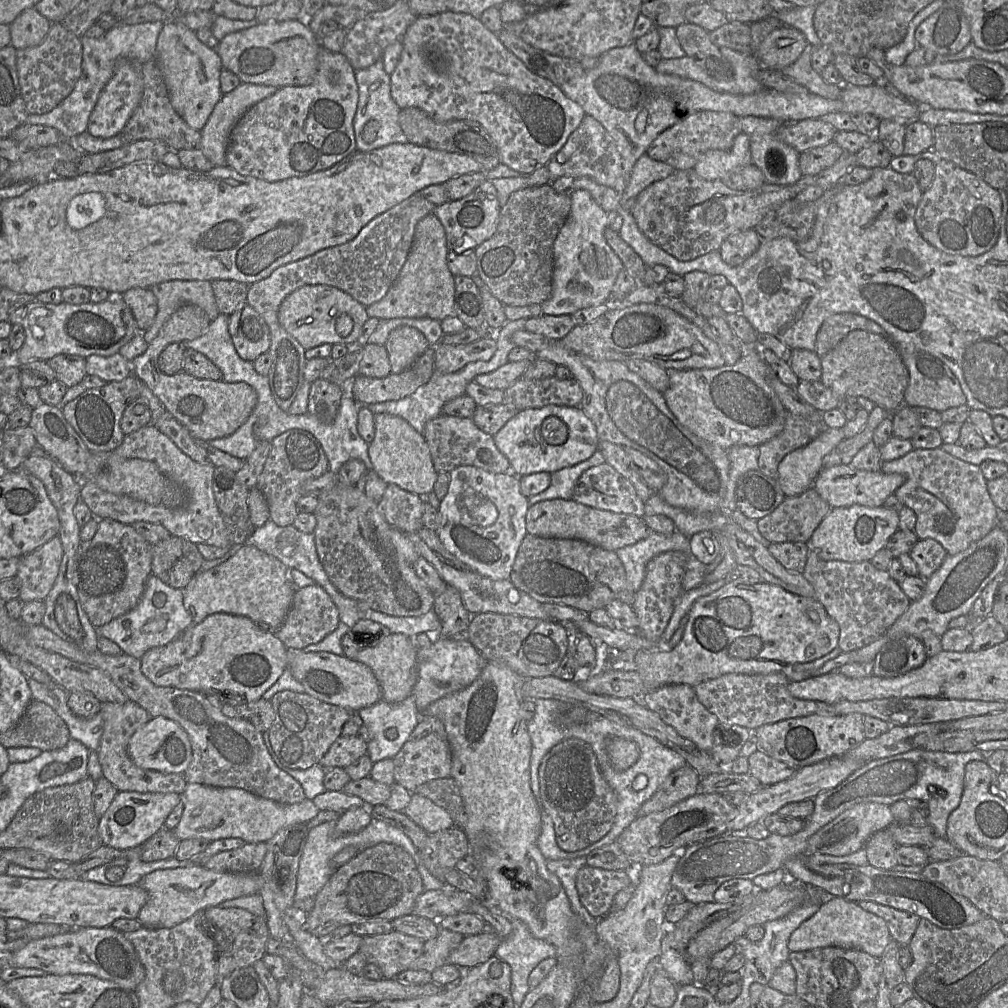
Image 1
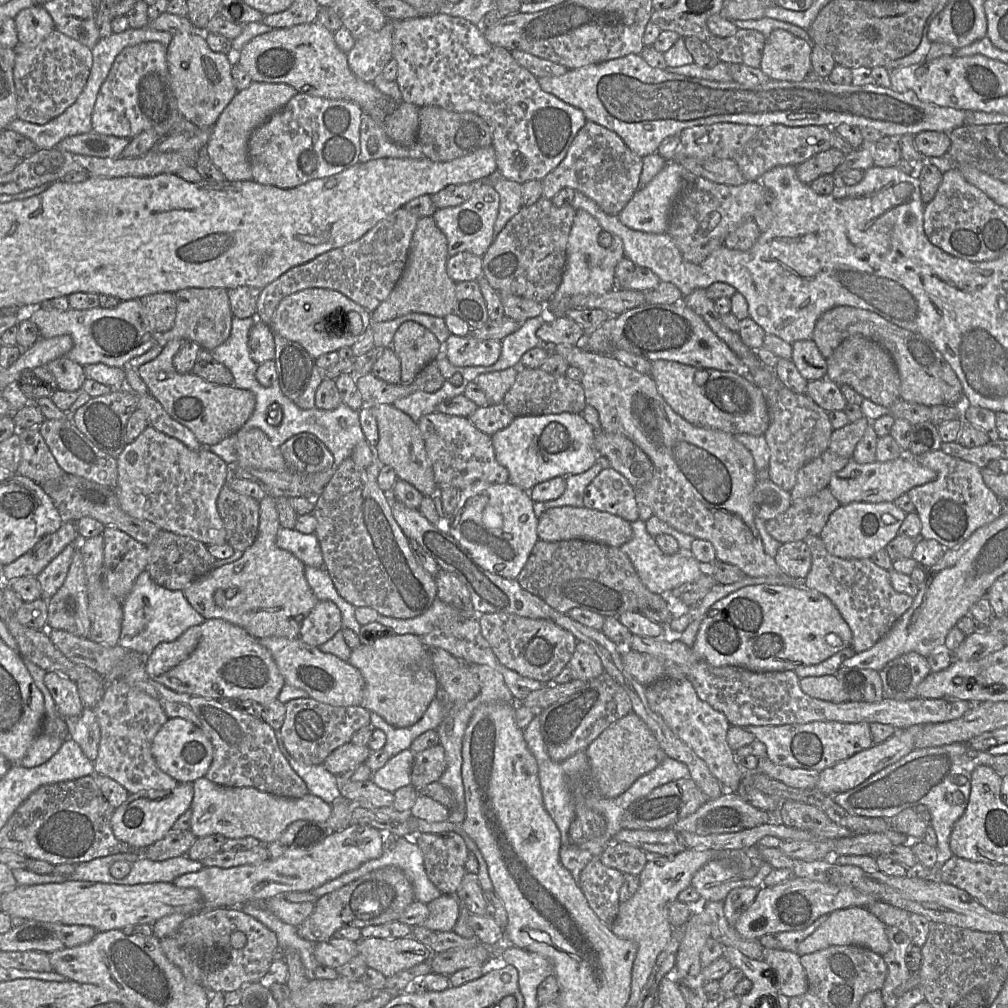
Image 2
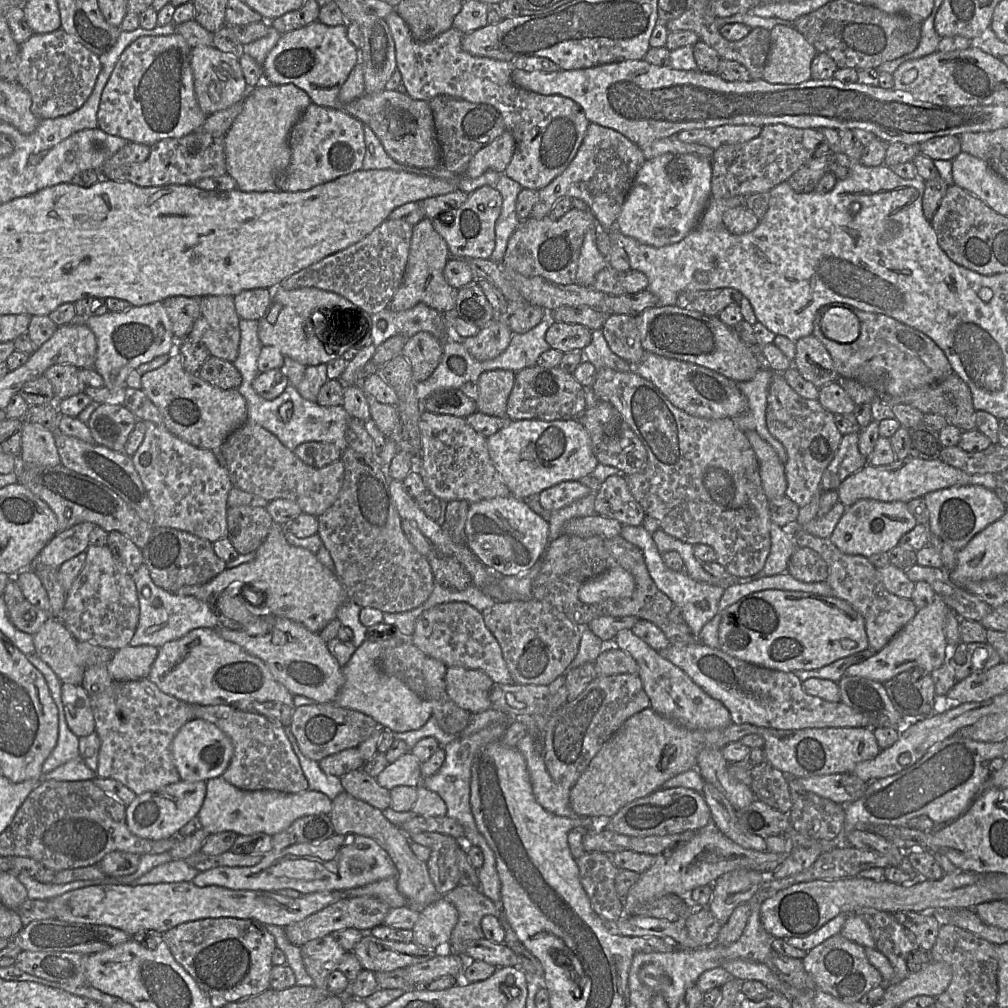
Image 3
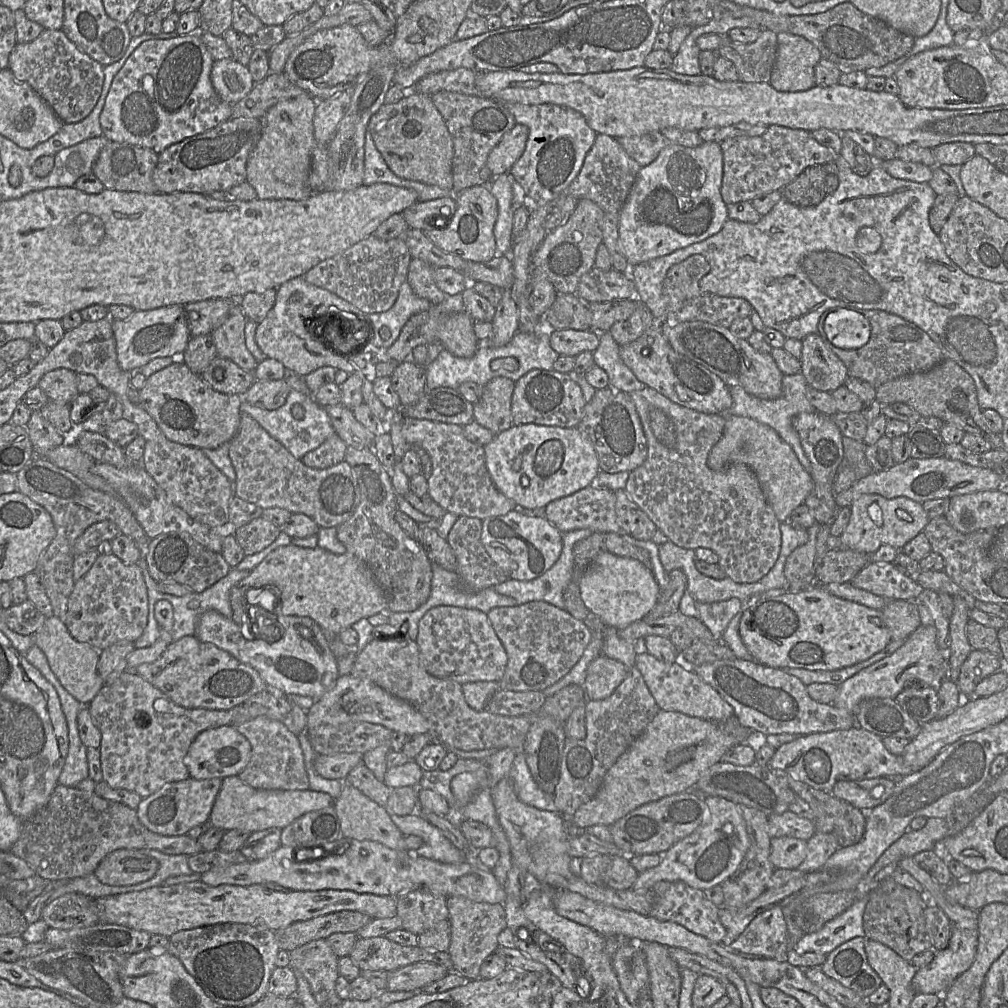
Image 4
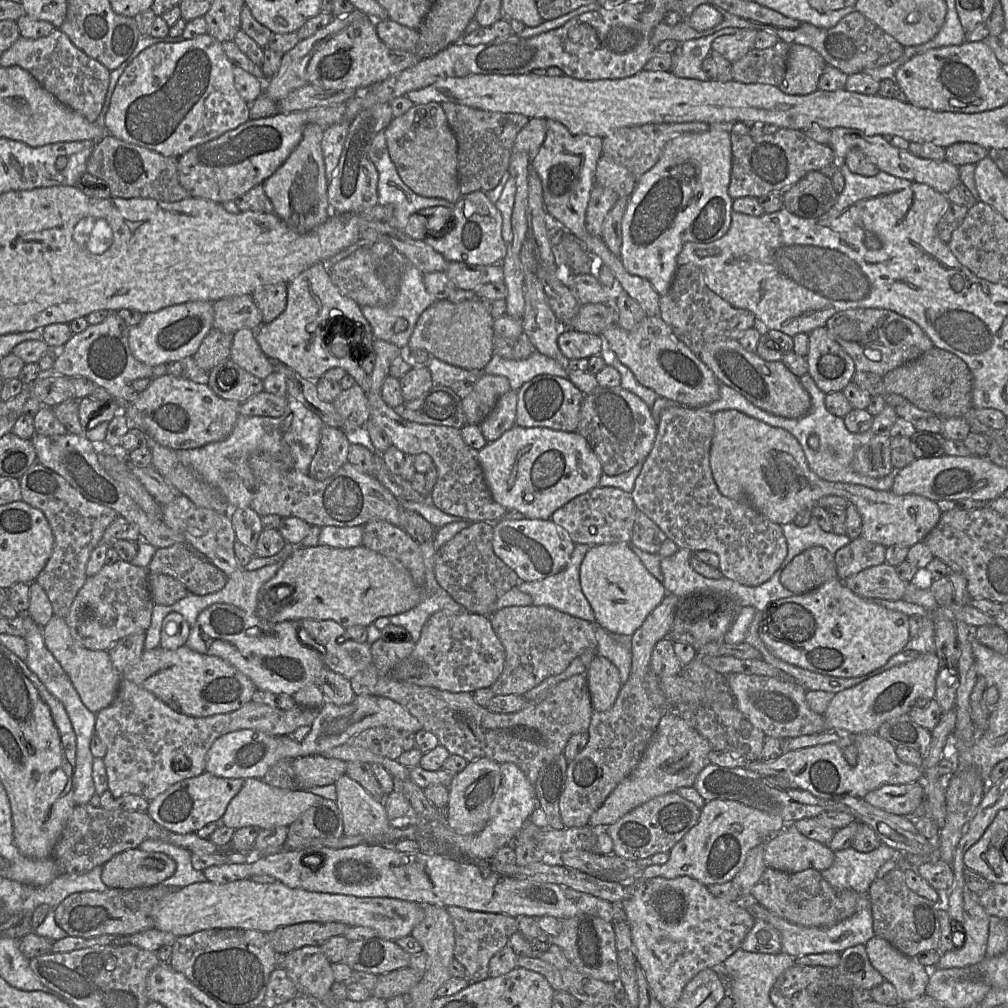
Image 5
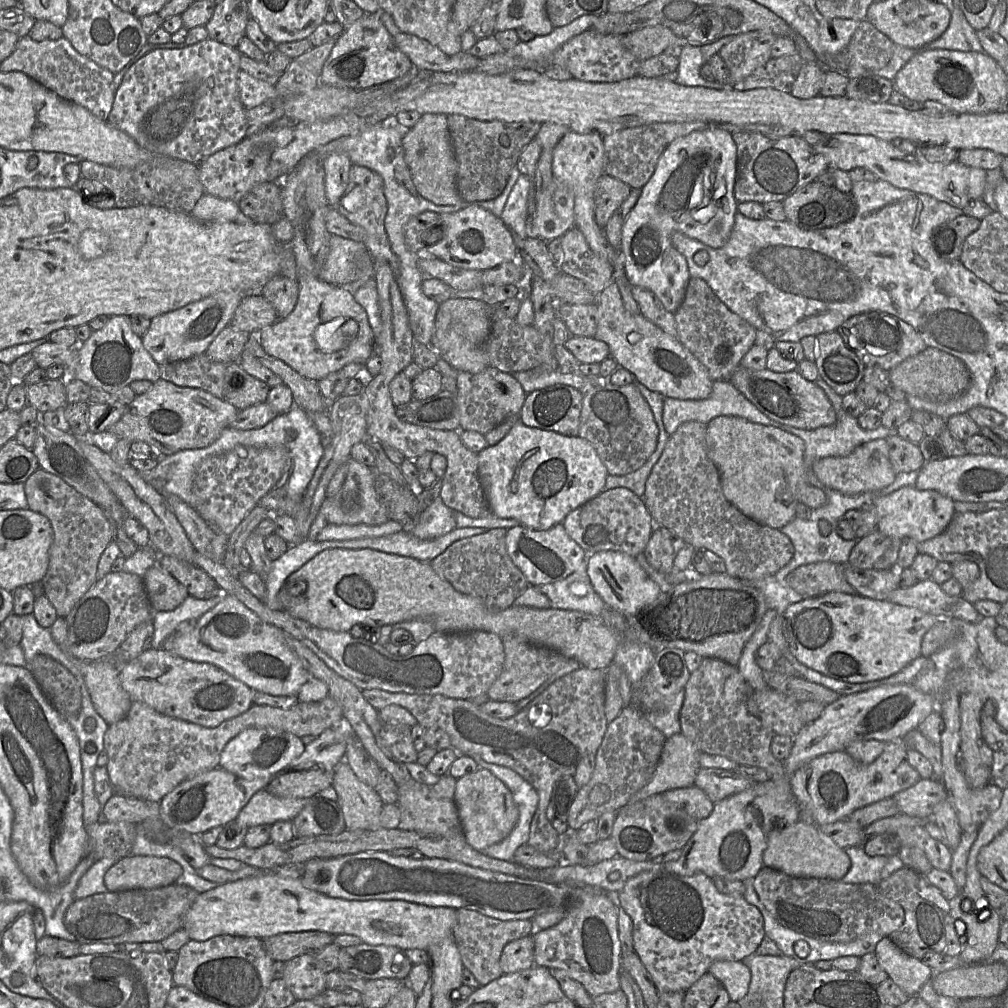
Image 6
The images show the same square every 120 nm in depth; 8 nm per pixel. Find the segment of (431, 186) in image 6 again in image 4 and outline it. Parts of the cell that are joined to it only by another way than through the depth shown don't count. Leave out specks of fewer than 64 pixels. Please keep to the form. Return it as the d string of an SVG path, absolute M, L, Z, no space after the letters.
M413 90L396 103L385 103L370 118L368 131L389 168L397 176L446 190L453 189L453 140L431 95Z

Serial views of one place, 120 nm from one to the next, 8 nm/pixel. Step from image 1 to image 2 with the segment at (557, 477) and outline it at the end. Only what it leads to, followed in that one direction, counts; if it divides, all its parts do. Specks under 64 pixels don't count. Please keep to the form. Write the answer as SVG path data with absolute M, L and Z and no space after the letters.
M598 456L597 461L589 470L580 474L566 476L565 492L555 500L545 501L545 509L561 506L583 507L583 497L587 486L602 469L609 467L611 467L609 461L605 457Z

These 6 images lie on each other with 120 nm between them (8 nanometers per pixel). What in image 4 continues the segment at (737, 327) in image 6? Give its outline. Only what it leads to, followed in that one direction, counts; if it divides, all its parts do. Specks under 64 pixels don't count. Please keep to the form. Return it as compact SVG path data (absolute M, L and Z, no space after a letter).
M698 254L670 268L663 282L663 292L667 298L665 318L669 327L682 322L703 321L729 329L736 319L750 317L754 308L746 299L723 297L700 289L700 279L709 272L709 263Z

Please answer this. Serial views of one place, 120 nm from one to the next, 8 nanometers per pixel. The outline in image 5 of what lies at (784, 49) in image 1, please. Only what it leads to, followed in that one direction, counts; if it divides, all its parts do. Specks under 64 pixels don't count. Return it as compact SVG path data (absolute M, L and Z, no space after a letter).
M791 44L786 74L778 88L789 95L811 94L819 89L819 78L825 67L825 60L817 51L801 44Z

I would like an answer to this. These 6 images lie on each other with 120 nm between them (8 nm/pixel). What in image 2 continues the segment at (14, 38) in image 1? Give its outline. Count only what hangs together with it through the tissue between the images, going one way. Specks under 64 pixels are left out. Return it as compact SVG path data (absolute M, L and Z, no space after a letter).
M42 5L21 10L14 20L19 43L28 47L36 46L55 30L52 17Z

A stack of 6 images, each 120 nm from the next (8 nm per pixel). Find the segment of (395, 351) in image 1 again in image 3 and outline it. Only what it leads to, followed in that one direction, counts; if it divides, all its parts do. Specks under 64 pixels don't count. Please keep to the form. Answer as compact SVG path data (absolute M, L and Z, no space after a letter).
M419 332L407 339L401 354L411 364L413 378L419 383L429 378L438 366L443 344L431 333Z

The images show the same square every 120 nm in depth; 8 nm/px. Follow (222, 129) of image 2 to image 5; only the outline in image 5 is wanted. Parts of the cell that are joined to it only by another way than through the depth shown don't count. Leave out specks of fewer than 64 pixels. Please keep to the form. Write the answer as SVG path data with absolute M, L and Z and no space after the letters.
M308 124L303 137L287 160L263 183L271 200L274 213L289 227L299 233L309 233L325 223L332 214L328 201L326 177L321 140L324 130L318 124Z

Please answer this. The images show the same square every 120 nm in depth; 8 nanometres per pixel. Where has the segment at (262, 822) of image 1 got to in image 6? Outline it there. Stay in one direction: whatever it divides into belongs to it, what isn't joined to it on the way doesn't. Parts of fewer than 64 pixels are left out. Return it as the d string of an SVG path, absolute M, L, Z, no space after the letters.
M262 789L256 792L240 810L234 823L244 828L250 828L261 824L273 825L277 821L291 821L303 809L308 800L307 798L276 797L271 795L266 789Z

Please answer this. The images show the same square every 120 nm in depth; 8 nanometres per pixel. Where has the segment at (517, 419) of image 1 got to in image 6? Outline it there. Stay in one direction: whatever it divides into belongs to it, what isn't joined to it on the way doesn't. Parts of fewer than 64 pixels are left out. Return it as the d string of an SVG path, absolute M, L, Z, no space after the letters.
M519 419L499 443L478 453L478 474L491 514L546 530L604 491L608 472L588 440L529 427Z

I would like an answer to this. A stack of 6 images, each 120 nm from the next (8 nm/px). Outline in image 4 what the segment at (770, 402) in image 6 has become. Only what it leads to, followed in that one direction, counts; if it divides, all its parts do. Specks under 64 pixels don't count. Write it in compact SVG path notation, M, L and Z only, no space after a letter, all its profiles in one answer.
M666 321L666 336L676 352L703 365L729 387L740 386L760 399L776 399L782 394L784 375L772 356L755 350L747 340L734 336L728 328L703 321L682 322L669 327Z

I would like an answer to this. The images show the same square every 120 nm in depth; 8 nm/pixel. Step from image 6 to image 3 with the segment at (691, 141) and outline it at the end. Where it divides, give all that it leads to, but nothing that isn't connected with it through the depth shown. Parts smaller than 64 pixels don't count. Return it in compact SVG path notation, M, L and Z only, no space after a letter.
M665 153L646 160L638 171L616 224L619 231L643 244L663 247L675 244L694 230L711 198L712 164L694 154Z

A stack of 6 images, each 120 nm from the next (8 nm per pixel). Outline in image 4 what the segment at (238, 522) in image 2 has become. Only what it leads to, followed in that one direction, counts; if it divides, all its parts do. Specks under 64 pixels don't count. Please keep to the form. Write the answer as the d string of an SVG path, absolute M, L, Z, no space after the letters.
M260 516L235 529L233 535L246 556L256 554L271 545L280 532L280 527Z

